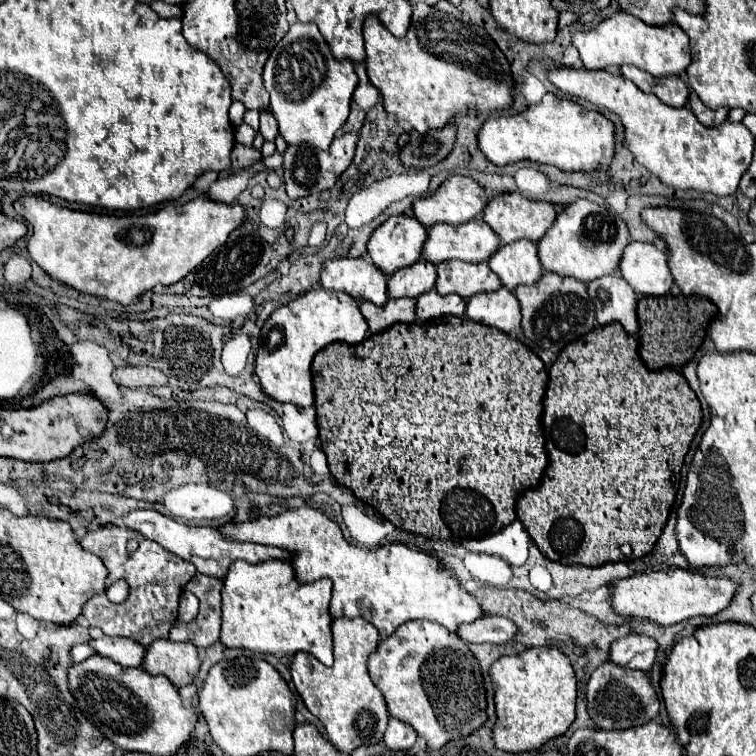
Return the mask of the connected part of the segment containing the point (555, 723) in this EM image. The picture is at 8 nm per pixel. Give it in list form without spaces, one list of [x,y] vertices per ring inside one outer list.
[[[533,647],[519,655],[501,657],[491,667],[491,683],[497,703],[493,739],[495,745],[507,753],[537,751],[547,741],[563,735],[575,719],[575,671],[567,655],[557,647]]]

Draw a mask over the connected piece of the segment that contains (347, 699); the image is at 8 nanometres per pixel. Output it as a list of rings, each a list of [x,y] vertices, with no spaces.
[[[337,617],[333,619],[333,651],[335,663],[325,667],[313,655],[297,653],[291,663],[293,683],[307,709],[319,717],[325,727],[327,739],[345,755],[351,755],[357,747],[377,745],[383,739],[389,711],[383,693],[373,685],[367,673],[367,659],[377,651],[379,633],[375,625],[363,617]]]

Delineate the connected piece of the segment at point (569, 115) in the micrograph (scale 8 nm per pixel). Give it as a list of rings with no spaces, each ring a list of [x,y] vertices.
[[[547,93],[541,103],[529,105],[519,115],[489,117],[477,133],[477,143],[493,165],[527,159],[533,163],[549,163],[563,171],[597,171],[601,165],[607,169],[613,159],[613,137],[613,123],[601,113],[585,111],[571,99],[559,99]]]

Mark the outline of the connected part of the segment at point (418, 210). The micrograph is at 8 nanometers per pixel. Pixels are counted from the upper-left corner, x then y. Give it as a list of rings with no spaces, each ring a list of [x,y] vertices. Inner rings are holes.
[[[453,175],[445,179],[433,195],[413,201],[413,213],[425,227],[431,227],[433,223],[459,225],[469,219],[481,219],[485,205],[487,195],[481,185],[471,177]]]

